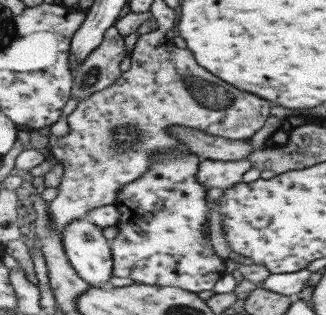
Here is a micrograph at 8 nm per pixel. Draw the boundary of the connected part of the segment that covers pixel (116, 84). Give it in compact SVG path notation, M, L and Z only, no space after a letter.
M153 30L149 33L139 35L133 46L134 47L127 55L128 60L130 61L128 70L120 72L119 77L110 86L103 88L98 92L93 92L90 96L83 98L67 116L67 125L69 128L68 134L66 136L48 135L47 151L53 155L54 160L57 160L57 162L60 163L63 170L62 178L60 178L60 184L58 184L58 187L56 188L56 197L48 203L48 209L46 209L48 210L48 218L50 218L52 230L55 230L55 233L57 234L56 236L59 236L60 239L62 238L61 230L64 228L64 225L70 222L70 220L88 221L88 210L92 210L92 208L111 206L114 204L114 202L116 202L116 196L118 196L118 192L120 192L120 188L130 184L130 182L134 180L138 180L138 178L140 178L140 176L149 169L149 158L154 153L160 151L163 153L173 153L174 151L179 153L180 151L188 151L185 146L180 142L177 142L176 138L171 138L169 136L167 128L170 125L193 128L212 136L227 138L228 140L246 141L263 126L266 117L269 115L271 107L270 102L266 102L266 100L262 100L262 98L258 98L256 95L248 94L248 92L234 88L223 80L218 80L216 76L212 76L212 74L204 72L205 68L200 68L200 66L194 62L194 57L187 48L177 48L172 44L172 41L164 37L164 34L162 34L160 38L156 38Z

